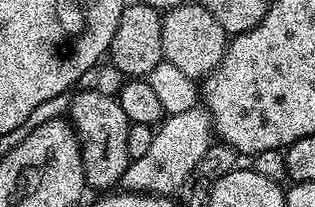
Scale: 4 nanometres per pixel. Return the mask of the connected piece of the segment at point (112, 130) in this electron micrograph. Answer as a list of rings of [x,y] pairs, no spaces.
[[[96,88],[80,92],[70,98],[69,120],[79,134],[85,179],[92,190],[111,191],[122,182],[132,160],[127,147],[131,120],[121,111],[121,103],[115,97],[100,93]]]

